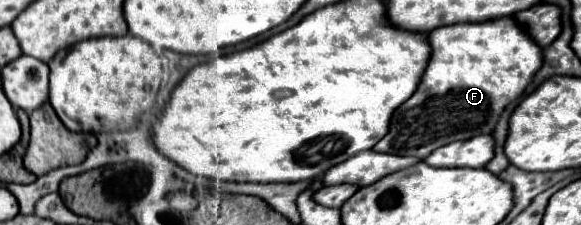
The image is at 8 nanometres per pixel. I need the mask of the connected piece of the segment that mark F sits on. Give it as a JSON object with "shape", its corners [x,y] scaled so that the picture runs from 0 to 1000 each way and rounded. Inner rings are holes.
{"shape":[[[852,80],[849,98],[762,116],[738,142],[735,178],[742,204],[742,249],[728,320],[728,347],[714,418],[680,489],[670,587],[642,649],[645,676],[711,693],[731,711],[745,667],[766,640],[807,622],[824,596],[845,596],[866,480],[900,418],[917,329],[931,302],[931,213],[890,116],[883,80]]]}

